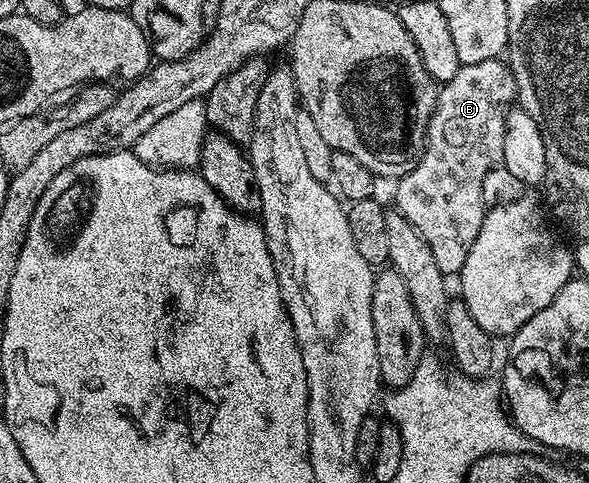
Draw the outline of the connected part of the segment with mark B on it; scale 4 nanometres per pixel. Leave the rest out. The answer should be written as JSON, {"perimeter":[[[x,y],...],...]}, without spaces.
{"perimeter":[[[494,59],[483,63],[471,63],[462,65],[460,71],[455,75],[455,79],[444,82],[440,86],[437,94],[437,105],[433,108],[433,114],[429,120],[429,129],[425,132],[425,148],[420,154],[419,160],[414,164],[410,173],[405,173],[396,182],[397,190],[393,193],[393,201],[396,212],[401,213],[423,235],[427,247],[431,247],[431,255],[435,255],[435,263],[439,263],[439,271],[447,275],[460,274],[463,263],[467,263],[467,255],[471,251],[471,243],[475,243],[475,235],[479,235],[479,227],[483,227],[483,219],[487,212],[487,206],[483,203],[483,178],[489,169],[496,169],[501,165],[503,159],[503,131],[505,130],[505,116],[509,113],[517,95],[517,84],[513,78],[513,72],[509,70],[508,64],[504,60]]]}

